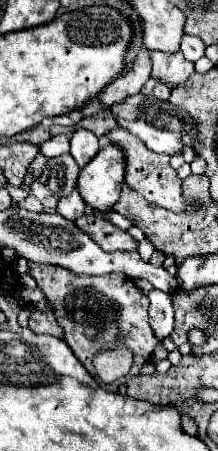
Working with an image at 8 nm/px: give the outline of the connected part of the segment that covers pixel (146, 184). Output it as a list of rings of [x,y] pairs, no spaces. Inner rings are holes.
[[[114,128],[108,134],[110,142],[118,144],[124,152],[126,152],[126,184],[136,190],[142,198],[146,198],[150,204],[154,206],[162,206],[166,210],[174,210],[174,212],[192,212],[194,206],[184,202],[184,194],[182,194],[182,182],[176,174],[176,170],[168,164],[170,158],[152,152],[150,148],[146,148],[146,144],[142,144],[142,140],[138,140],[134,134],[126,132],[124,128]]]

